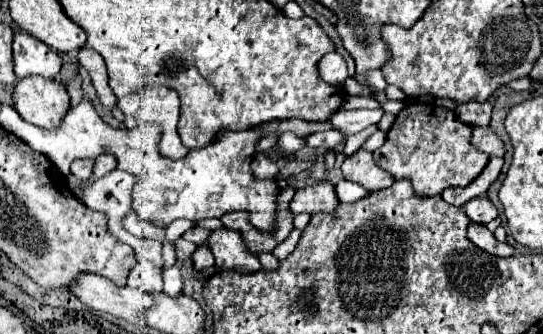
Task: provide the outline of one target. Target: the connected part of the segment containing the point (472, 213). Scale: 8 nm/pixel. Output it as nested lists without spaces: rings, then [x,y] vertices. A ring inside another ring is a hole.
[[[473,198],[467,204],[463,204],[463,212],[471,218],[471,222],[487,224],[493,218],[497,218],[497,208],[489,202],[489,198]]]

